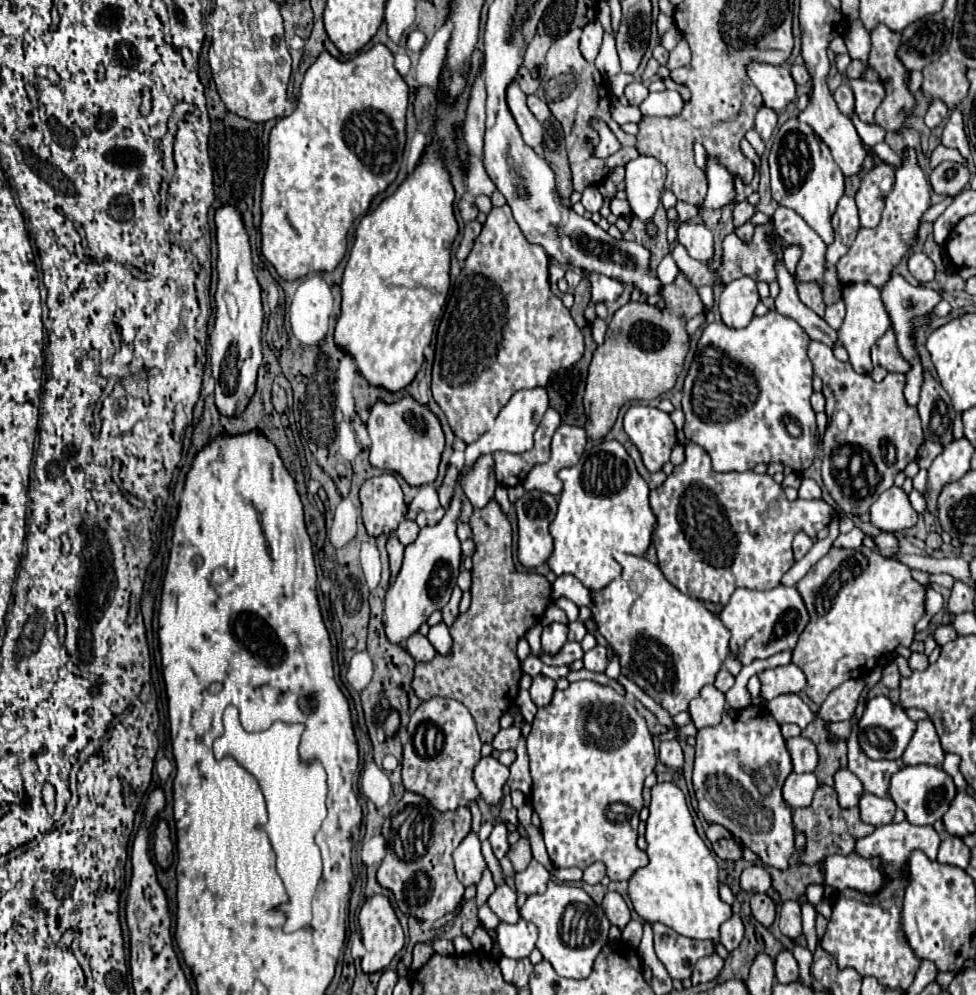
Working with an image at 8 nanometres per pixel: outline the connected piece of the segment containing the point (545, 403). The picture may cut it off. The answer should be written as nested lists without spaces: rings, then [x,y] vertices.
[[[537,386],[537,388],[529,388],[529,390],[519,390],[515,392],[509,402],[501,408],[499,416],[495,418],[495,426],[491,432],[485,432],[479,440],[475,440],[473,444],[467,444],[465,448],[465,466],[471,466],[481,454],[493,454],[497,450],[501,452],[525,452],[533,448],[533,434],[545,414],[545,410],[549,408],[549,396],[547,390]]]

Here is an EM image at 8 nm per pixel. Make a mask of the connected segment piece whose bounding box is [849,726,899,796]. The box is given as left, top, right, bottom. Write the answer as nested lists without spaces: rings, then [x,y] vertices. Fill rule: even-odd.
[[[857,726],[853,728],[853,736],[849,740],[849,770],[857,774],[865,792],[871,792],[875,796],[887,796],[889,778],[899,770],[899,766],[895,760],[891,760],[891,764],[887,760],[867,760],[867,758],[863,760],[863,752],[859,752],[857,748],[855,732]],[[889,766],[891,766],[891,776],[889,776]]]

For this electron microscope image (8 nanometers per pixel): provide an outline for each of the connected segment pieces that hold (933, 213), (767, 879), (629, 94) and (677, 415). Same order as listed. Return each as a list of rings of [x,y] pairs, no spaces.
[[[945,198],[943,202],[939,202],[939,204],[933,204],[933,206],[929,206],[929,210],[923,214],[923,218],[921,218],[921,224],[923,222],[933,222],[947,206],[949,206],[949,202],[951,202],[951,198]]]
[[[753,864],[741,874],[741,888],[749,894],[753,892],[769,892],[771,890],[771,874],[761,864]]]
[[[635,80],[635,82],[627,84],[627,88],[625,88],[625,98],[629,100],[629,104],[639,106],[639,104],[645,100],[645,96],[647,96],[647,88],[645,88],[645,84],[643,84],[641,80]]]
[[[675,409],[675,412],[671,412],[671,420],[673,420],[673,424],[675,424],[675,428],[677,428],[677,440],[683,444],[683,442],[687,442],[685,440],[685,436],[683,436],[683,422],[685,422],[685,414],[681,409]]]

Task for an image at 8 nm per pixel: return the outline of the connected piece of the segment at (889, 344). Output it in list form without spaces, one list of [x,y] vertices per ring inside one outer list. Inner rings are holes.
[[[889,330],[885,336],[877,340],[877,356],[879,356],[879,364],[887,372],[907,372],[909,368],[909,364],[899,356],[893,330]]]

